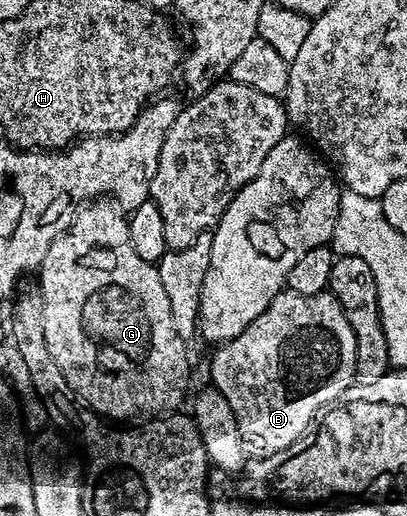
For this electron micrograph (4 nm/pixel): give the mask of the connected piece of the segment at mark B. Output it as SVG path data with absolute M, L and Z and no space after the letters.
M285 289L283 292L277 294L275 300L264 309L262 316L258 316L247 328L242 332L238 332L238 336L234 336L228 342L217 345L215 350L216 355L212 358L211 385L222 396L226 396L226 404L230 404L234 416L238 420L240 435L244 438L245 443L249 447L257 446L260 452L267 452L268 454L273 454L279 450L287 450L288 447L293 446L310 429L320 411L329 402L333 402L343 390L353 385L356 377L356 369L354 368L354 332L350 332L350 324L342 312L338 300L331 292L315 294L314 296L302 296L301 294L295 294L290 289Z

